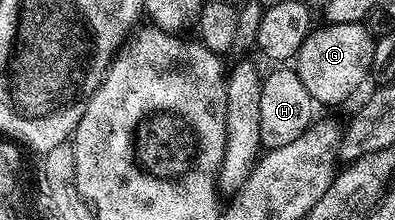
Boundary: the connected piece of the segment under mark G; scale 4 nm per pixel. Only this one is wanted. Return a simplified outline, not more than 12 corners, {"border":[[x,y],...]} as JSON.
{"border":[[363,21],[326,24],[294,59],[321,107],[370,78],[376,38]]}

